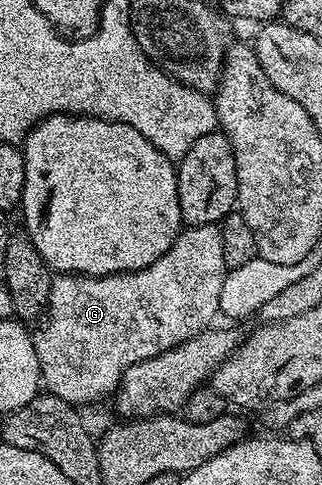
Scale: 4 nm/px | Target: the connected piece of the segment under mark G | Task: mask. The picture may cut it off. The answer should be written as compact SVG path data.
M205 224L195 228L183 227L178 237L175 238L174 245L163 256L156 258L156 262L152 262L152 266L148 266L144 270L117 272L111 276L55 275L50 282L50 304L46 307L44 313L46 325L43 326L42 333L37 333L33 337L36 354L39 356L41 383L44 385L45 391L75 406L90 404L93 400L100 399L101 396L107 395L106 397L109 397L117 389L118 383L122 380L122 375L128 370L128 366L132 366L136 362L144 362L164 350L168 350L188 338L192 338L197 332L202 332L215 323L214 315L218 316L220 312L220 292L221 287L224 286L227 271L228 269L224 262L224 238L222 237L221 227L216 224Z

